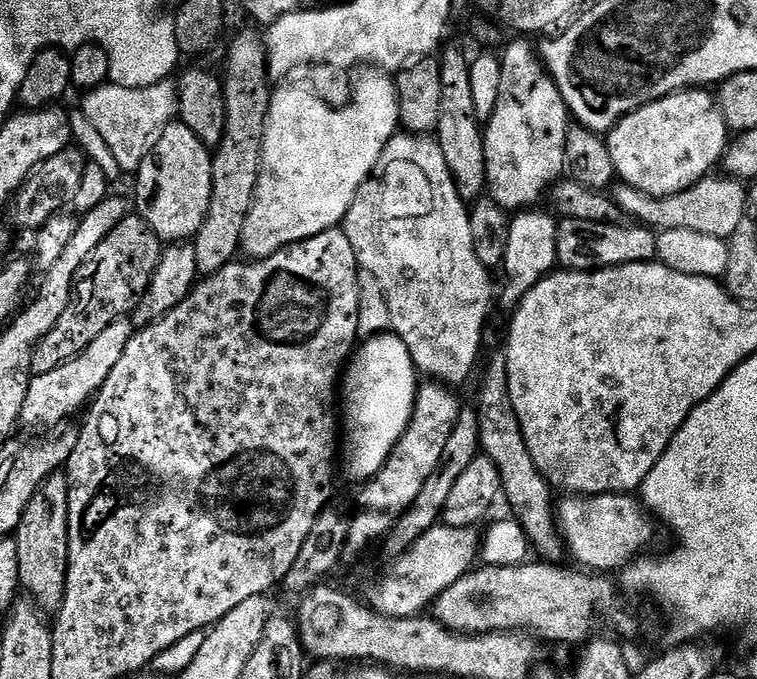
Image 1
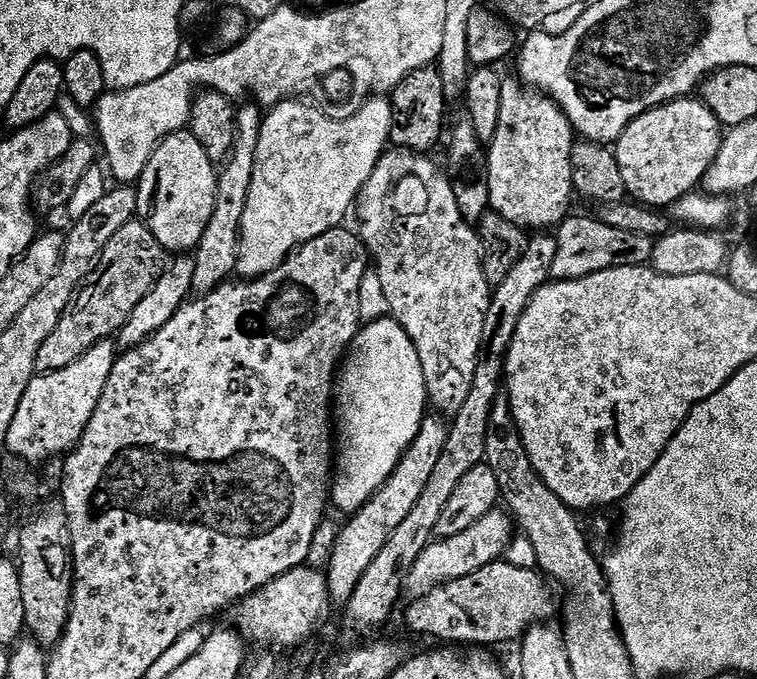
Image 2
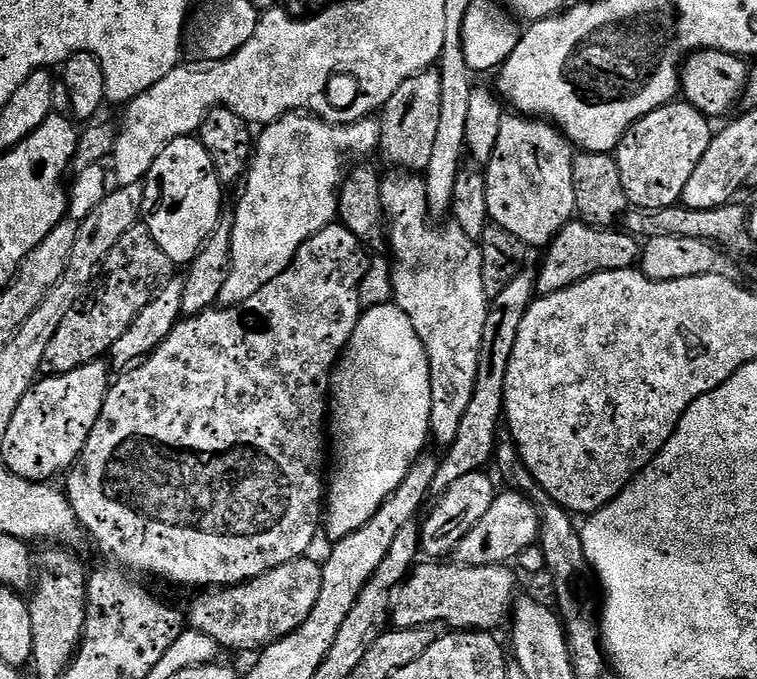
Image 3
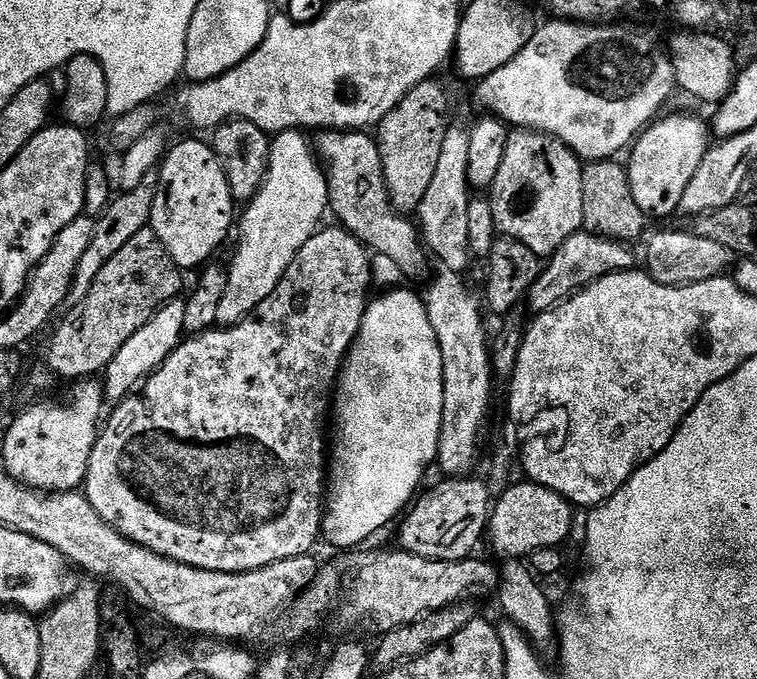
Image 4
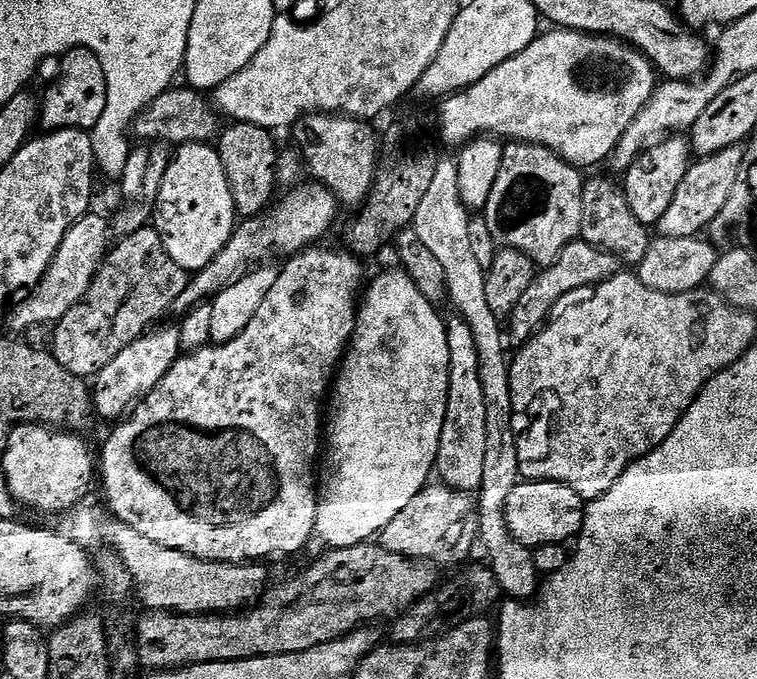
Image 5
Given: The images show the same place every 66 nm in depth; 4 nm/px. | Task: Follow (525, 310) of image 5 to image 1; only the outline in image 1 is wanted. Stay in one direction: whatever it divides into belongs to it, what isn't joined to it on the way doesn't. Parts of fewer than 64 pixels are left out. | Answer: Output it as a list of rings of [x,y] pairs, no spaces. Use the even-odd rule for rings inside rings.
[[[561,219],[558,230],[558,264],[573,272],[596,272],[600,268],[617,268],[623,264],[647,264],[657,259],[653,229],[631,223],[603,224]]]

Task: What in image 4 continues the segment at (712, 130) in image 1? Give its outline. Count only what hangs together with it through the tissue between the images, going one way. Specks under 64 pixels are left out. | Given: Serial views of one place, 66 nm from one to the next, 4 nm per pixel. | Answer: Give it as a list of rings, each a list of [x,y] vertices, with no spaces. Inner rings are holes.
[[[664,114],[647,125],[631,145],[627,153],[628,160],[626,159],[630,194],[637,203],[638,210],[648,218],[675,215],[679,211],[682,194],[709,147],[709,129],[705,121],[703,124],[696,116]]]

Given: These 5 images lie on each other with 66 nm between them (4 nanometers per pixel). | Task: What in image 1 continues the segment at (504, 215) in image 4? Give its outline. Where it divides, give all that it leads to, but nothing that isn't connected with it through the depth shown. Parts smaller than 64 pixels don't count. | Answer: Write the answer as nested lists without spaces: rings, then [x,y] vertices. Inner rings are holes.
[[[512,38],[508,45],[503,45],[500,56],[502,83],[498,89],[498,106],[492,117],[483,125],[484,149],[486,150],[487,195],[498,206],[515,214],[531,209],[566,172],[566,134],[570,127],[570,113],[554,78],[544,67],[539,51],[532,49],[531,39]]]

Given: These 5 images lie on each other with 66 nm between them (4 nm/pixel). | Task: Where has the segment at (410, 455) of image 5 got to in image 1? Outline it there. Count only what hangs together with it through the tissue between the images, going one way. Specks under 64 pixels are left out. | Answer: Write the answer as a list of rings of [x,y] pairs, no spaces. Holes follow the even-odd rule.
[[[371,336],[353,351],[342,373],[342,472],[350,479],[367,482],[382,470],[414,414],[417,391],[416,364],[402,338]]]

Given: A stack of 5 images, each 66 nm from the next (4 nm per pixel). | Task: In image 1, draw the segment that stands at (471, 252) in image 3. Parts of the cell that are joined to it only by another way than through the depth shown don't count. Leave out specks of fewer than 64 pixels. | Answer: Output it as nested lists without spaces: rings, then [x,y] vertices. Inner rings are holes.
[[[397,134],[392,137],[386,150],[382,150],[382,158],[378,158],[378,166],[358,190],[350,210],[344,215],[342,225],[346,238],[350,238],[350,246],[354,246],[356,261],[359,262],[361,269],[374,274],[374,278],[378,278],[386,302],[390,306],[391,331],[398,338],[402,338],[402,342],[406,342],[406,350],[410,350],[410,358],[416,364],[417,373],[424,375],[425,372],[428,375],[425,377],[445,386],[457,386],[456,384],[471,378],[472,371],[476,368],[476,359],[480,356],[480,343],[484,340],[484,323],[487,322],[488,311],[492,308],[492,280],[488,277],[491,276],[490,269],[480,261],[476,253],[474,234],[470,234],[469,211],[469,205],[454,186],[450,166],[446,166],[446,158],[442,158],[442,150],[435,139],[425,138],[420,134]]]

